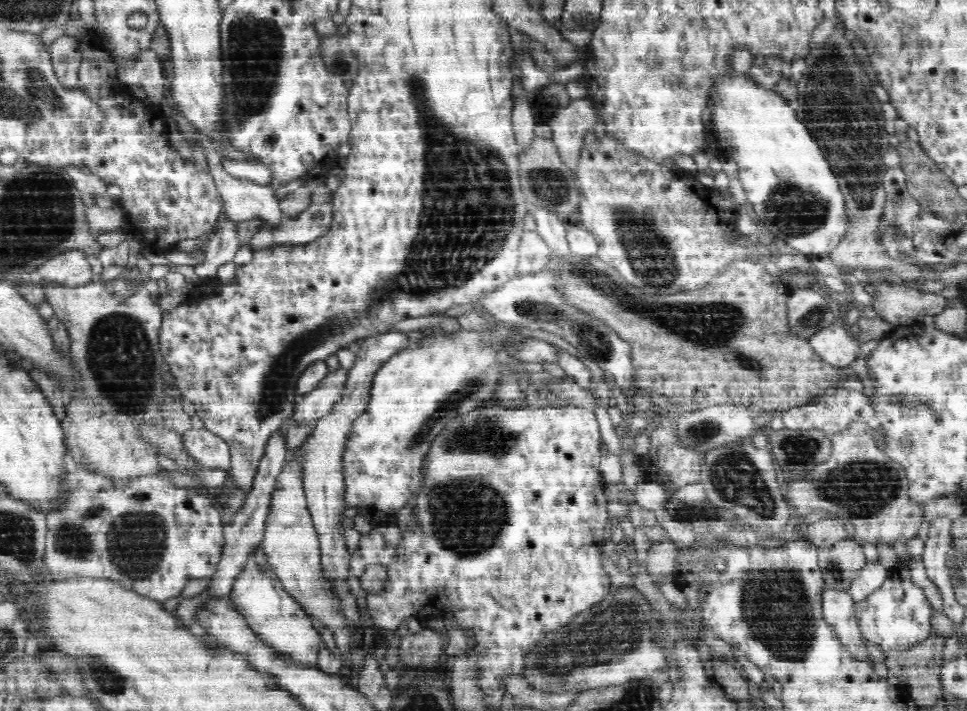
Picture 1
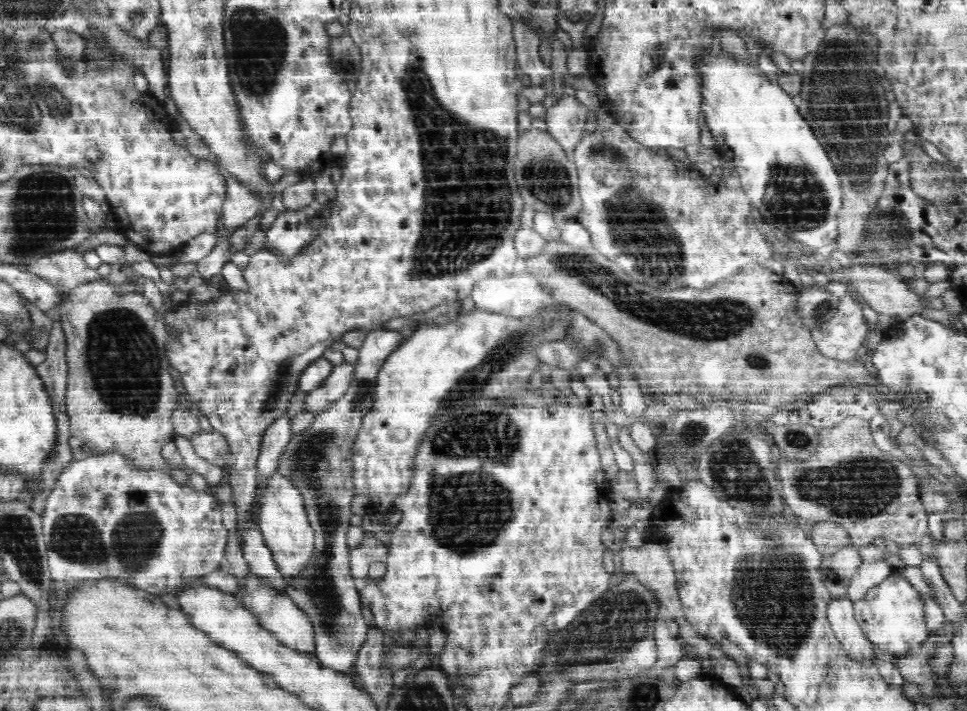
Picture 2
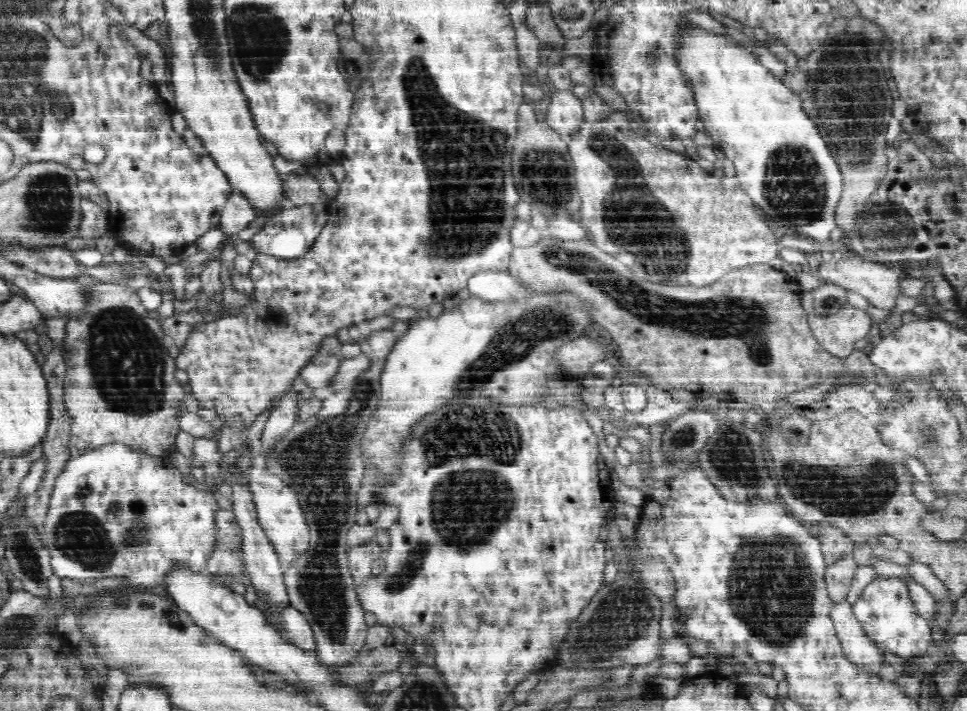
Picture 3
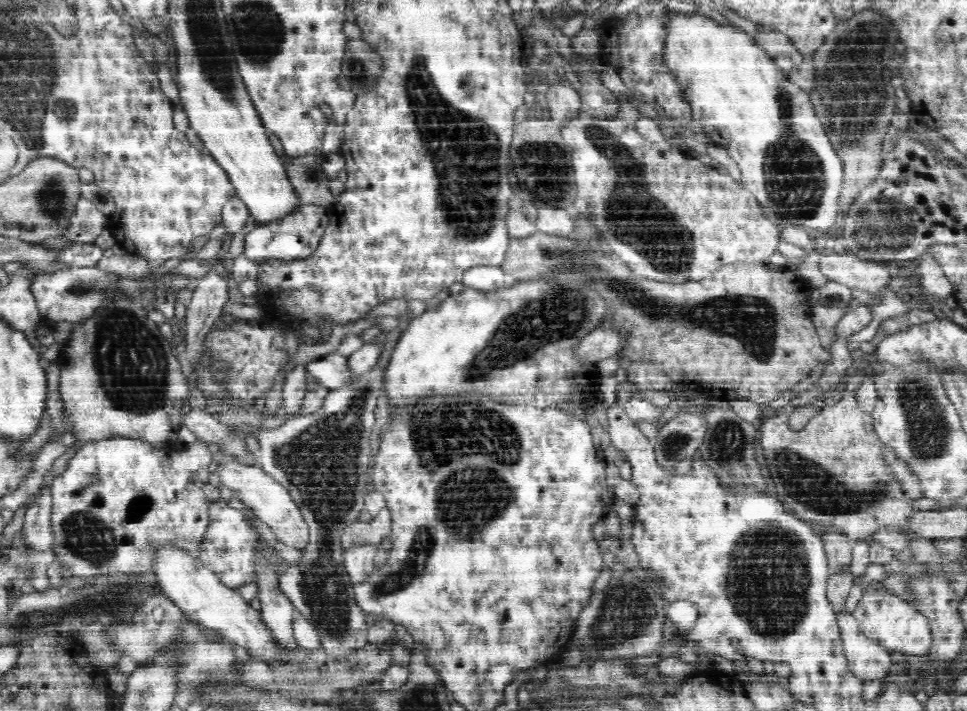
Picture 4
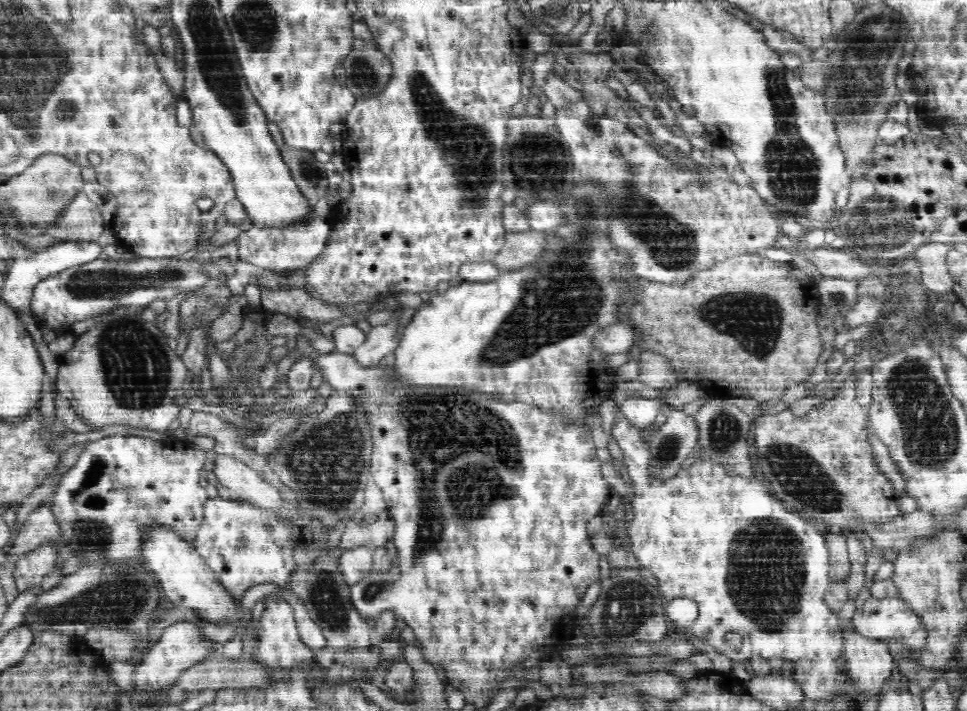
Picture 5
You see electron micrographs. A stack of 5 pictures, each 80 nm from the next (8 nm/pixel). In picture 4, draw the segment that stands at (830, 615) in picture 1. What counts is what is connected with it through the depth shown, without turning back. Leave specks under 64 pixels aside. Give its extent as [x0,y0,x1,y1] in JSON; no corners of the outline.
[836,610,892,682]

